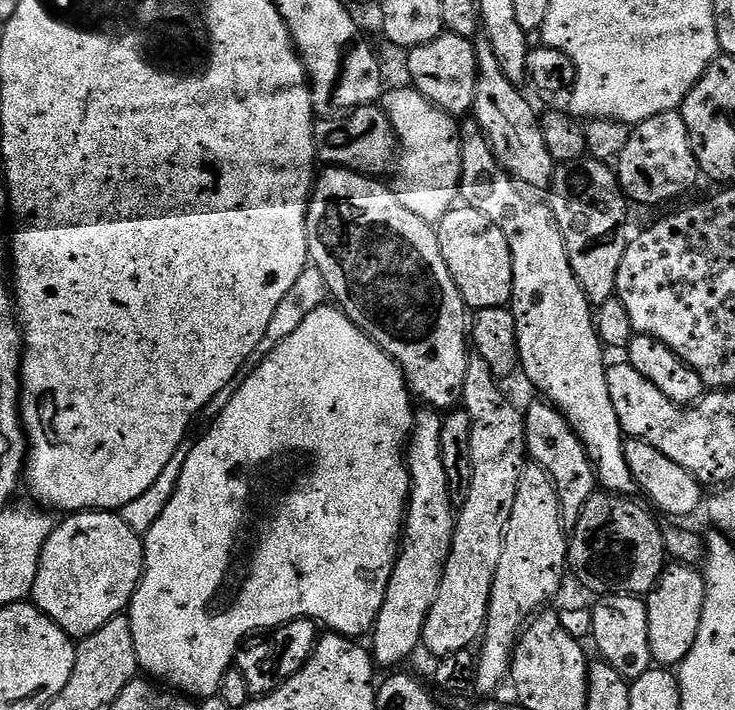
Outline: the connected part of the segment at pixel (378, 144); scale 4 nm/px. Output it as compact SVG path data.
M367 104L351 109L347 114L316 120L316 154L325 165L334 168L348 168L364 176L383 177L387 168L393 167L398 156L396 132L383 107Z

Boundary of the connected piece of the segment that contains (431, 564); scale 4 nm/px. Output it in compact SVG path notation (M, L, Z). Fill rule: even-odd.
M424 406L415 413L410 451L406 456L410 490L402 543L390 574L382 610L370 633L370 651L375 663L385 664L388 668L402 663L421 647L426 618L430 614L430 606L434 606L434 598L438 598L438 586L442 586L444 567L452 549L457 509L448 493L446 466L442 463L443 425L441 413L435 408Z

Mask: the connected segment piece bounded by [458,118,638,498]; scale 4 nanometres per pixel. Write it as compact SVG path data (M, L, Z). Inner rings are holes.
M465 119L460 142L458 196L467 207L482 210L482 214L486 214L486 218L490 218L490 222L494 222L494 226L498 226L498 230L506 234L514 270L510 307L516 323L516 349L520 351L519 371L521 373L524 371L525 378L544 395L541 397L552 407L557 408L572 425L590 458L592 469L596 472L597 485L614 496L635 497L638 489L630 474L630 466L626 466L624 453L626 437L618 422L618 414L614 414L614 402L610 402L609 365L604 364L606 349L600 343L600 335L596 333L593 305L589 304L582 286L578 286L574 270L570 270L570 258L562 242L562 230L558 230L558 222L552 213L551 203L544 201L543 204L540 200L531 200L527 194L529 195L516 177L511 176L500 164L480 125L475 119Z

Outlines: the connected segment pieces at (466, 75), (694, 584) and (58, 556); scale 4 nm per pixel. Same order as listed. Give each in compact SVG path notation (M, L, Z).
M445 31L438 38L411 49L407 56L411 87L451 116L464 118L471 113L478 82L478 62L476 45L469 37Z
M672 562L665 567L656 587L646 597L650 626L650 654L653 665L679 666L690 654L698 626L702 626L704 578L693 565Z
M73 512L65 515L50 534L38 562L31 603L48 616L68 636L83 638L94 634L106 622L121 615L131 605L132 595L144 574L144 541L122 522L116 512Z

